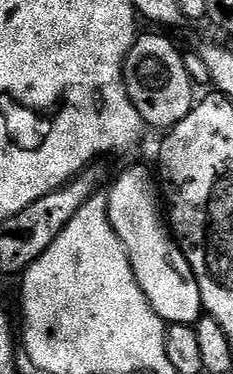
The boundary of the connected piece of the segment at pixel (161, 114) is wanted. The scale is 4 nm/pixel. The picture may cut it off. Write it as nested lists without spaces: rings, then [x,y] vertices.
[[[140,35],[136,39],[134,46],[129,50],[126,62],[123,63],[123,81],[133,106],[137,106],[137,110],[141,114],[144,125],[150,127],[152,124],[155,128],[163,128],[162,130],[174,128],[177,122],[181,122],[181,118],[189,115],[197,103],[197,95],[195,96],[197,88],[191,83],[189,70],[185,70],[183,52],[175,49],[174,42],[167,36]]]

